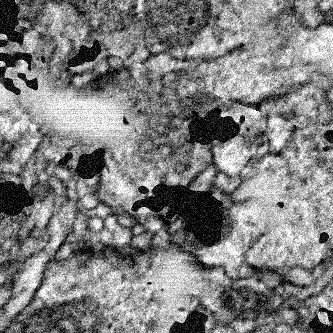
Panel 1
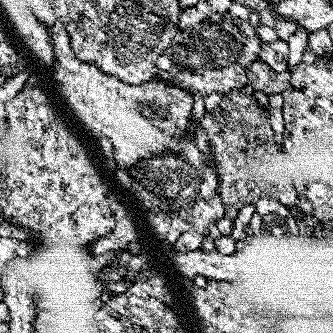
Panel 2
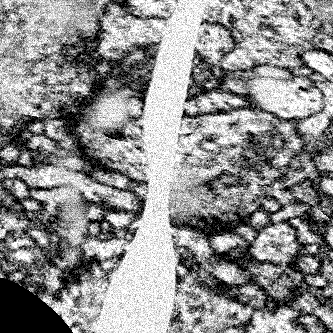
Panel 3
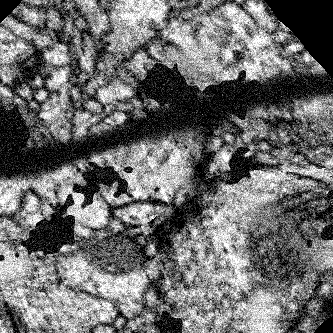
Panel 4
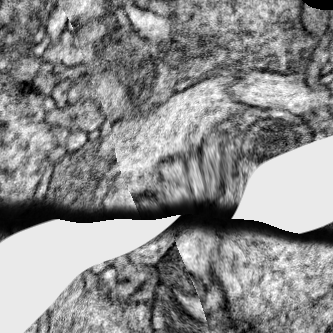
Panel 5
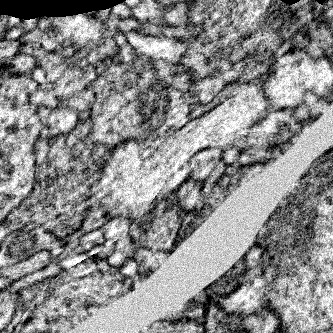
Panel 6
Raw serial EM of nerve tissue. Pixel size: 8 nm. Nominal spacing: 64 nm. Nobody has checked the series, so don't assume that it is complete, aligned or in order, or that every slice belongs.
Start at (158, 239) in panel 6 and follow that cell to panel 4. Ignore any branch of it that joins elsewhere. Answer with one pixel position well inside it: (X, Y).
(153, 146)

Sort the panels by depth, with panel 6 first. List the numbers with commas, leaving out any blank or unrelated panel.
6, 5, 2, 1, 3, 4

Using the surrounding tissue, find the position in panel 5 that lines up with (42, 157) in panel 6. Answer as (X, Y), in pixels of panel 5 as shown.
(45, 178)

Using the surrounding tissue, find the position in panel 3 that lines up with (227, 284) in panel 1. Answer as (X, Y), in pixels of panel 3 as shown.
(88, 15)

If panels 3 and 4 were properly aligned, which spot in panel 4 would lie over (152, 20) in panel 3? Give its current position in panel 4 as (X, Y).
(105, 293)

